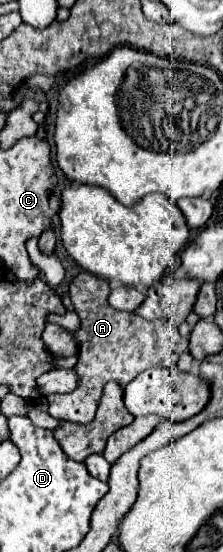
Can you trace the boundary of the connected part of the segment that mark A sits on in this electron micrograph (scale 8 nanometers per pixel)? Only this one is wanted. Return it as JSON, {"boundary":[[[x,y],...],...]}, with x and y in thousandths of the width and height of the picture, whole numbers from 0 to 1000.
{"boundary":[[[363,493],[309,514],[309,536],[318,536],[318,547],[336,554],[336,565],[363,576],[363,598],[336,601],[336,616],[354,620],[354,659],[336,663],[336,674],[354,678],[354,703],[327,707],[318,714],[211,717],[211,728],[220,728],[220,743],[211,746],[247,761],[291,761],[291,764],[327,764],[327,768],[399,768],[417,761],[417,754],[426,754],[453,710],[462,710],[462,703],[471,703],[471,696],[489,688],[525,688],[543,699],[561,699],[561,696],[578,696],[578,688],[596,688],[614,678],[632,678],[641,670],[659,670],[677,663],[776,663],[794,656],[794,645],[821,634],[839,634],[830,630],[839,623],[803,627],[830,616],[812,616],[794,594],[758,580],[677,583],[677,580],[650,580],[650,576],[632,576],[614,569],[534,565],[534,562],[498,558],[489,547],[480,547],[480,536],[489,536],[480,507],[453,507],[453,504],[417,500],[417,496]]]}

